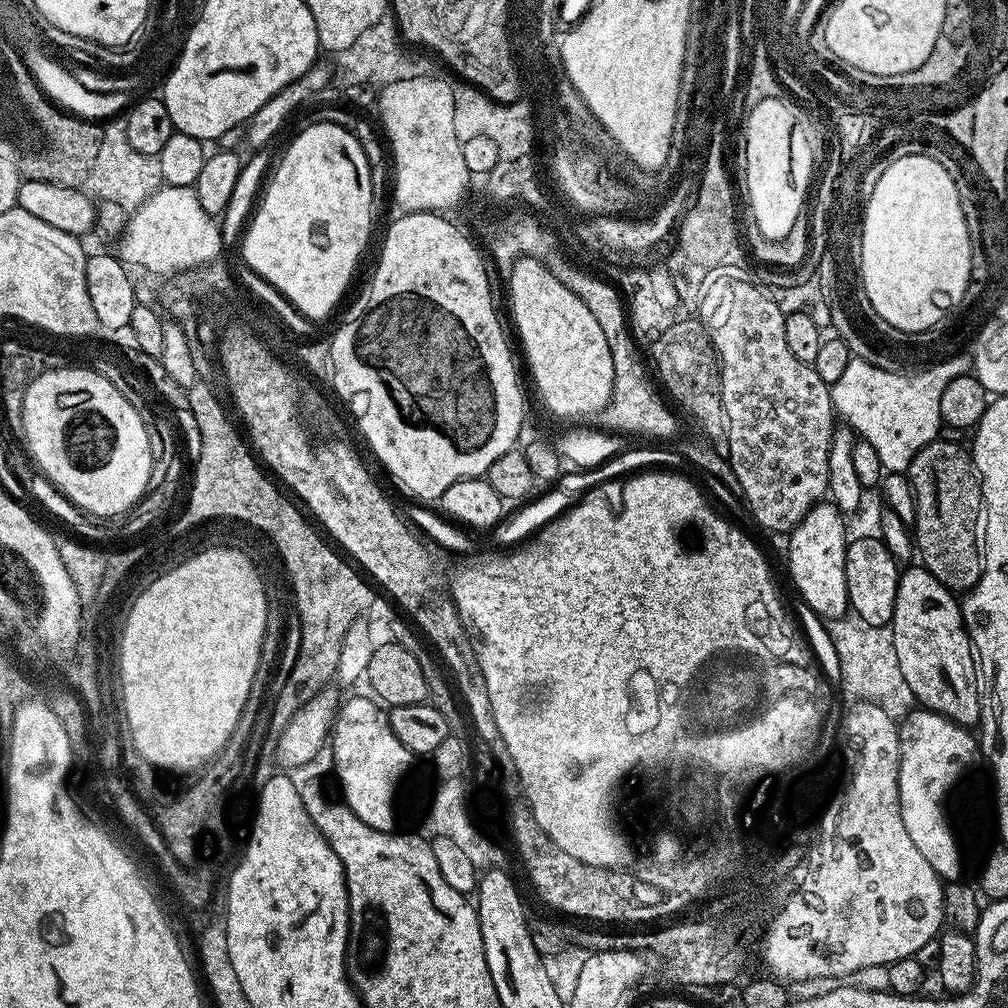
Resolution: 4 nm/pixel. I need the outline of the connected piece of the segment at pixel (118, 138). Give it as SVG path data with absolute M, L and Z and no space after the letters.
M112 118L103 125L104 137L98 149L98 158L94 162L91 183L96 184L95 195L100 200L116 202L127 210L135 210L161 187L160 157L142 154L134 150L128 137L124 120Z

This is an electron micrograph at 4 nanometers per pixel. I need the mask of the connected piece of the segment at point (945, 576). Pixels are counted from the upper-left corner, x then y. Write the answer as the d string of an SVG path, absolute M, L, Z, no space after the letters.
M937 438L931 440L926 446L922 446L922 450L918 450L918 454L914 458L914 462L910 462L908 471L908 483L912 485L912 491L916 493L916 523L914 525L914 548L918 553L919 563L927 568L930 574L934 574L934 578L938 578L938 582L942 582L949 590L957 590L956 588L964 588L963 590L971 590L974 585L980 581L980 575L984 569L984 539L986 538L986 514L984 513L984 495L980 489L980 477L976 475L976 469L973 465L971 455L967 451L964 452L952 440L944 440L945 438Z

